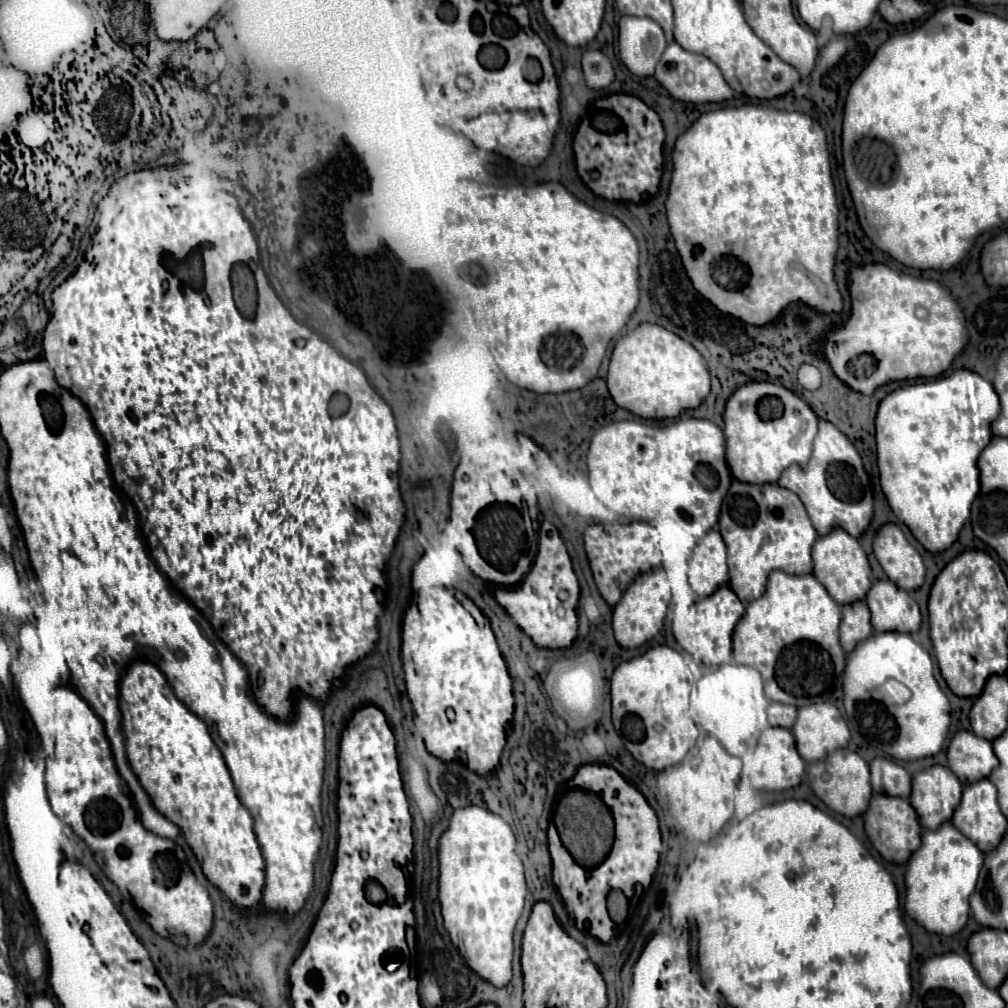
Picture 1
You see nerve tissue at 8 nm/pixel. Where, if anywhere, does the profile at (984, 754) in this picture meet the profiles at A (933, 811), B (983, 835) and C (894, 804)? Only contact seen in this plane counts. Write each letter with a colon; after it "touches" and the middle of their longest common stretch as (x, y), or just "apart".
A: touches (954, 774)
B: touches (975, 781)
C: apart

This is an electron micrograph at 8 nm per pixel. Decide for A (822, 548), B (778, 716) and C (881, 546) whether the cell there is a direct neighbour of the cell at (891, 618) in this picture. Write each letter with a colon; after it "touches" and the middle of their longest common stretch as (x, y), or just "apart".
A: touches (868, 590)
B: apart
C: touches (898, 585)

